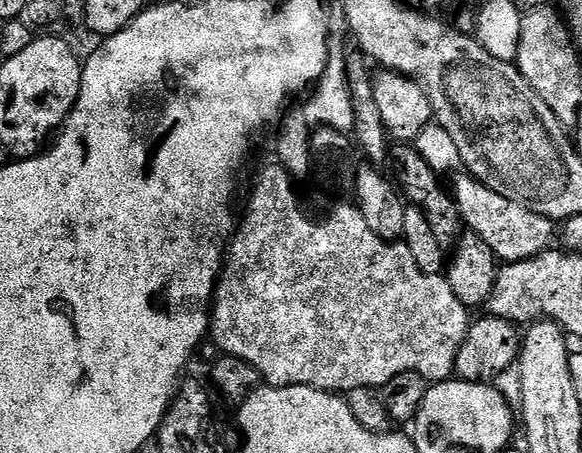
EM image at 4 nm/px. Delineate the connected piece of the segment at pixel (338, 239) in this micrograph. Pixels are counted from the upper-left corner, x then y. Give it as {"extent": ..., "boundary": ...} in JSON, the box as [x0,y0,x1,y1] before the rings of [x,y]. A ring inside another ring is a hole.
{"extent":[209,163,469,395],"boundary":[[[272,163],[267,170],[259,177],[259,182],[255,185],[255,190],[251,193],[251,202],[247,205],[247,214],[242,214],[241,220],[238,222],[237,228],[230,238],[229,248],[225,253],[225,264],[223,272],[219,276],[219,283],[215,287],[215,299],[211,307],[211,328],[209,330],[210,340],[215,340],[215,345],[228,357],[236,357],[237,359],[245,359],[245,363],[249,363],[257,372],[260,378],[268,386],[280,389],[281,387],[293,387],[294,385],[304,385],[305,387],[313,387],[314,389],[323,389],[327,393],[334,393],[336,395],[345,395],[349,391],[353,391],[357,387],[369,387],[370,389],[379,389],[385,387],[393,379],[397,379],[397,375],[402,373],[420,373],[421,376],[426,377],[428,382],[434,383],[436,381],[448,380],[454,374],[455,360],[463,346],[463,340],[467,337],[467,330],[469,328],[469,310],[466,305],[461,303],[461,299],[457,299],[457,295],[453,293],[453,287],[447,282],[446,276],[440,275],[438,277],[430,277],[425,271],[421,271],[421,267],[417,267],[417,259],[413,259],[413,251],[409,251],[409,247],[402,240],[386,241],[381,239],[381,235],[377,235],[377,231],[373,231],[369,227],[369,223],[365,223],[365,215],[361,215],[361,211],[354,204],[346,205],[343,201],[326,201],[325,198],[319,197],[316,201],[306,201],[305,198],[299,197],[299,193],[294,189],[293,178],[284,171],[282,165]]]}

